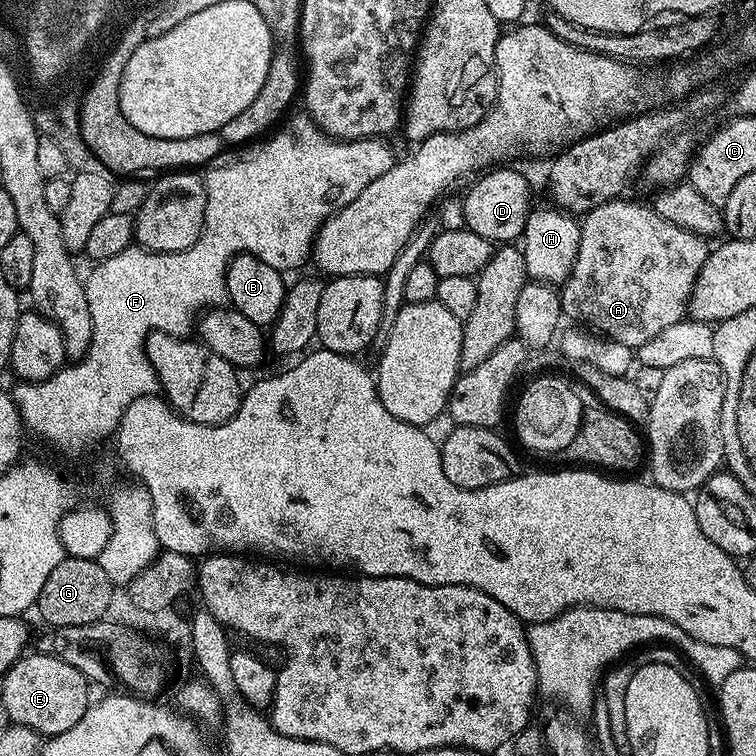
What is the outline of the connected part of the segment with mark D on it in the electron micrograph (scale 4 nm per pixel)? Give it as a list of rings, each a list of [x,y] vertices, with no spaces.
[[[504,166],[485,171],[481,180],[473,179],[472,189],[462,196],[464,227],[469,228],[474,234],[482,234],[482,238],[492,241],[496,246],[504,246],[523,237],[528,214],[534,204],[527,178],[512,168],[500,167]]]

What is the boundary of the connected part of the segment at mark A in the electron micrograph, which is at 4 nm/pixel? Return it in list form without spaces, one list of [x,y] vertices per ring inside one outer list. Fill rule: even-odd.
[[[617,198],[615,200],[608,200],[606,203],[600,204],[598,207],[585,212],[582,216],[580,220],[578,258],[574,262],[572,273],[569,274],[568,279],[564,281],[562,287],[559,289],[560,307],[563,315],[567,317],[567,319],[569,316],[570,319],[577,320],[577,322],[580,323],[577,325],[587,326],[593,333],[599,334],[614,342],[622,342],[622,346],[636,350],[668,326],[672,326],[680,320],[685,319],[686,313],[690,308],[692,292],[696,288],[696,279],[709,254],[710,244],[705,237],[694,234],[690,230],[682,230],[682,226],[674,226],[674,222],[666,222],[666,218],[659,216],[647,203],[639,204],[636,200],[624,199],[625,198]]]

